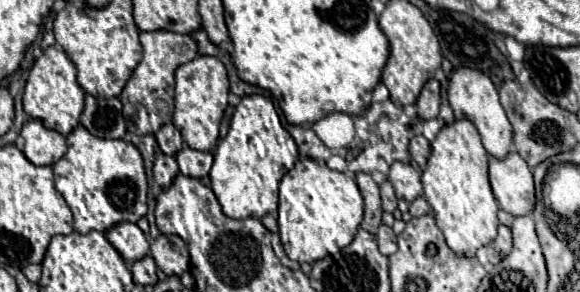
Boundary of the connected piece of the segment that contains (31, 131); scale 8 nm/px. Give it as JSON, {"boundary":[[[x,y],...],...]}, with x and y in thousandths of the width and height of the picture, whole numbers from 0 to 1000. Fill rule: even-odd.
{"boundary":[[[48,408],[34,469],[41,476],[41,531],[59,565],[93,565],[114,524],[114,476],[69,408]]]}

